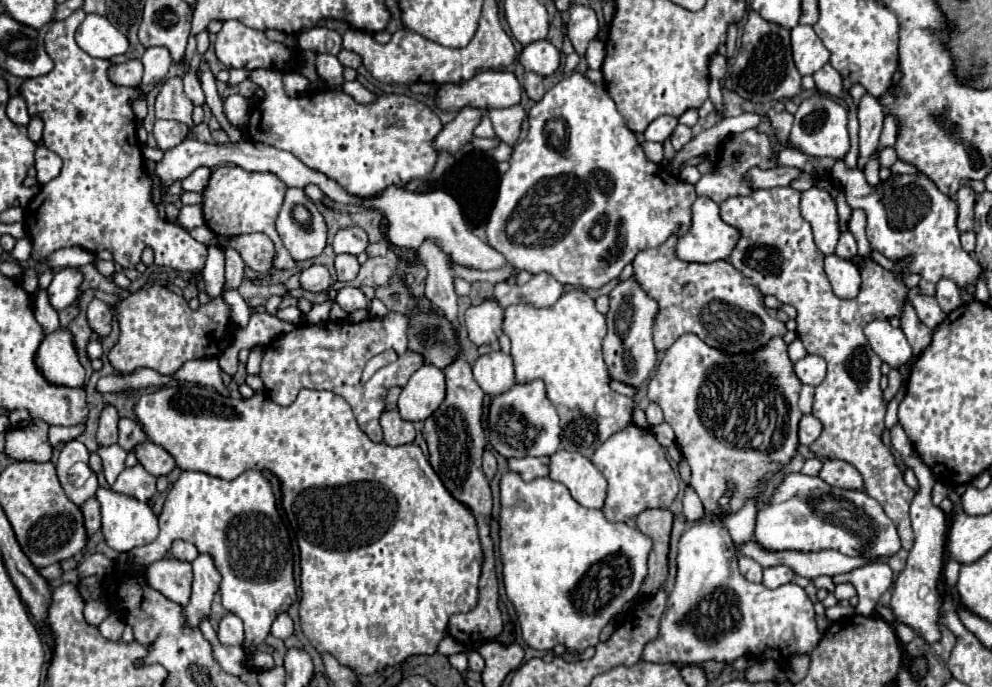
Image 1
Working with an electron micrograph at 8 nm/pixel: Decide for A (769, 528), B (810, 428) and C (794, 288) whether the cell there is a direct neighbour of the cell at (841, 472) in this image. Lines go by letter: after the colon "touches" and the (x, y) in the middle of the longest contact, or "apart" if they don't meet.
A: touches (837, 487)
B: apart
C: touches (851, 465)

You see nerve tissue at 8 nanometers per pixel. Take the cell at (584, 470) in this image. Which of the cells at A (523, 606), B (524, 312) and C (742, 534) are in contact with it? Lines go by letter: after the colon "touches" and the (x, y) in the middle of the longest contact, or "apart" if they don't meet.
A: touches (571, 494)
B: touches (575, 451)
C: apart

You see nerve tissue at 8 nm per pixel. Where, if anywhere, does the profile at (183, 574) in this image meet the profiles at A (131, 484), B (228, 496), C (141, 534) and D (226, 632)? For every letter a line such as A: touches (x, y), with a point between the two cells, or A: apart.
A: apart
B: touches (155, 560)
C: apart
D: apart

